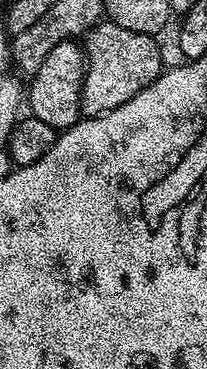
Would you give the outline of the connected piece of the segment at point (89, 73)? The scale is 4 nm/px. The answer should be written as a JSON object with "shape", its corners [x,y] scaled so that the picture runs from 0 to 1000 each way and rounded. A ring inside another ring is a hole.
{"shape":[[[488,54],[401,95],[406,225],[386,252],[386,306],[411,320],[469,320],[531,304],[609,271],[667,260],[783,195],[773,125],[729,92],[628,87],[570,65]]]}

